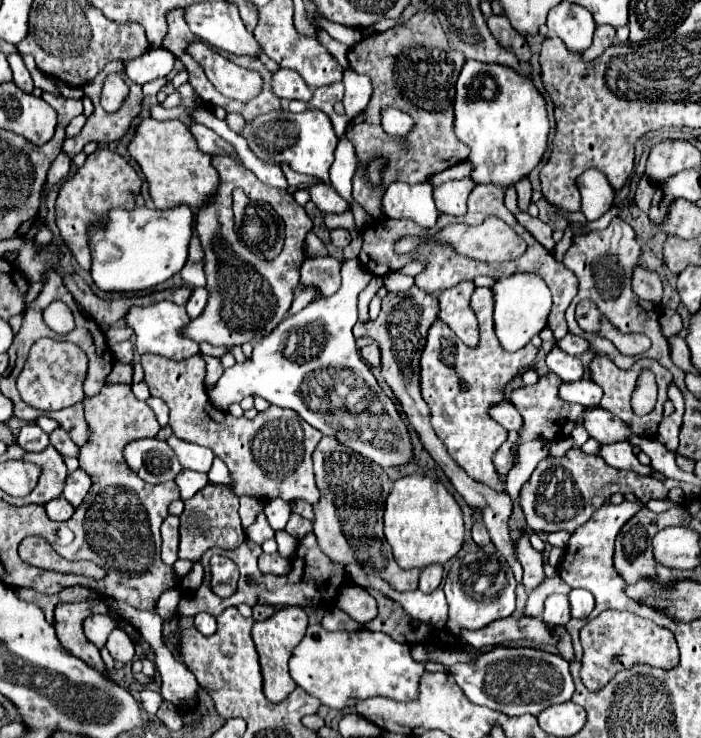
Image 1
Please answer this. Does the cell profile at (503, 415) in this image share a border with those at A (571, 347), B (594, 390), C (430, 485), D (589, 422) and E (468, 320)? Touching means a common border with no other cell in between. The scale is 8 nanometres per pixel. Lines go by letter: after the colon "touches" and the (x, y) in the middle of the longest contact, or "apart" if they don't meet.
A: apart
B: apart
C: apart
D: apart
E: apart

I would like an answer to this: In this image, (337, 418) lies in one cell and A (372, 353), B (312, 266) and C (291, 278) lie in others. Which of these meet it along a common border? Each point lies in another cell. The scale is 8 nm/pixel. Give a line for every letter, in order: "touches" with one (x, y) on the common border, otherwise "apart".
A: touches (364, 360)
B: touches (340, 284)
C: touches (271, 331)

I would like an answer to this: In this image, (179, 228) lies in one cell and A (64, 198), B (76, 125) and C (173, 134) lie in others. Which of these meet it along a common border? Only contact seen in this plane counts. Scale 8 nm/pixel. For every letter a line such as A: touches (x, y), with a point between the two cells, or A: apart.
A: touches (101, 225)
B: apart
C: touches (176, 206)

